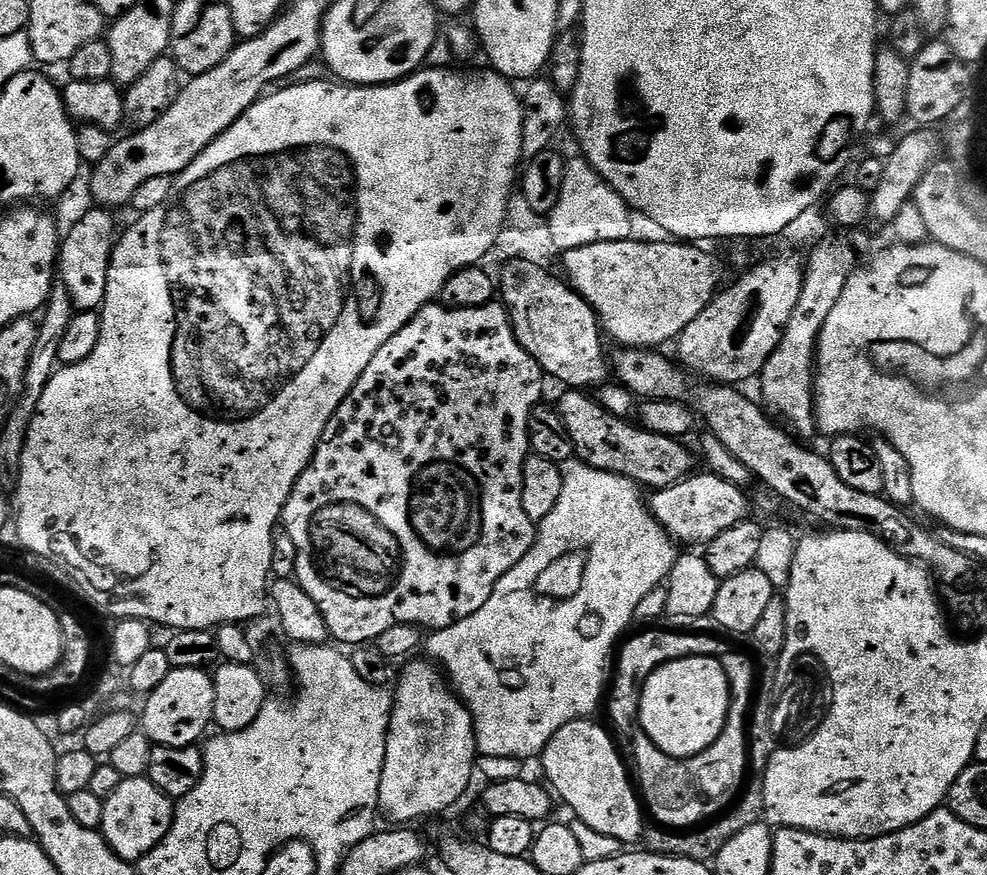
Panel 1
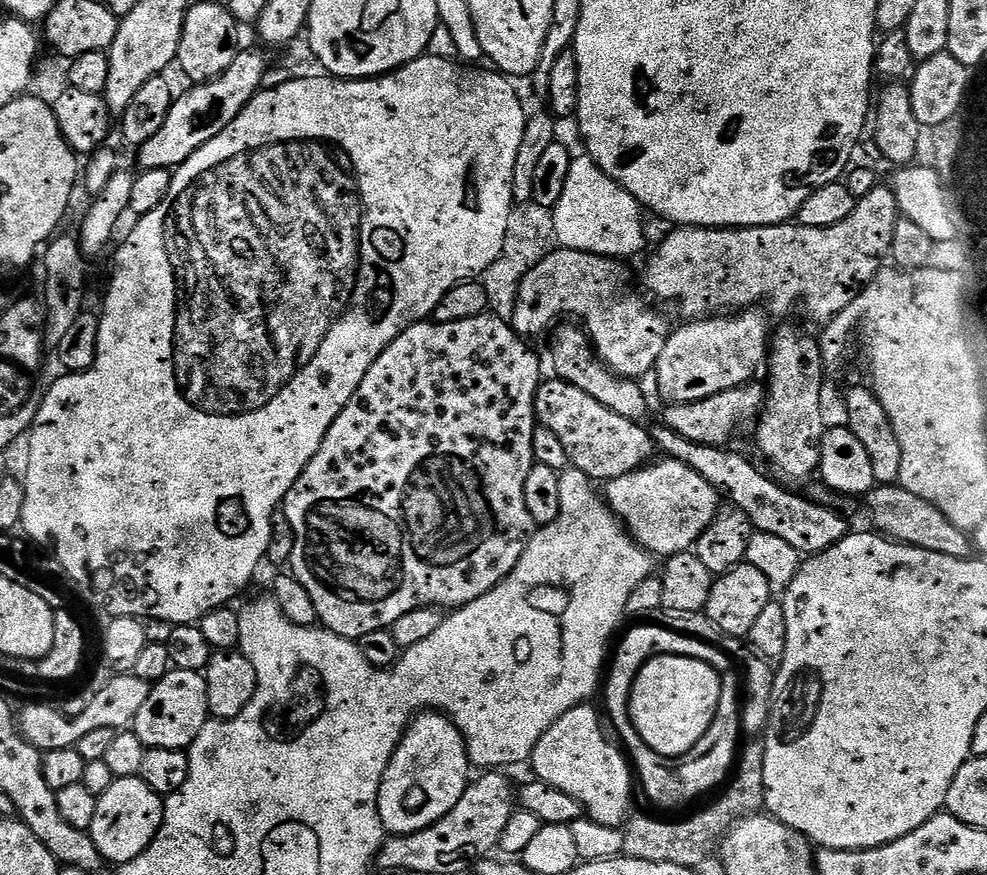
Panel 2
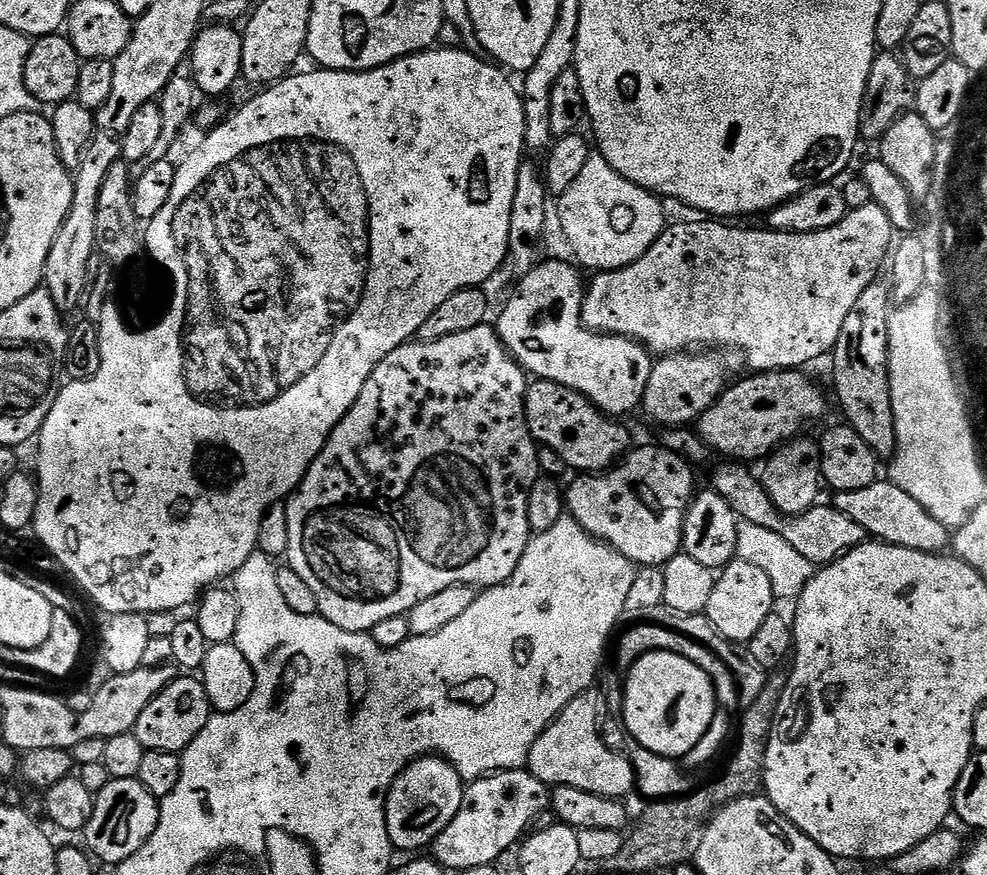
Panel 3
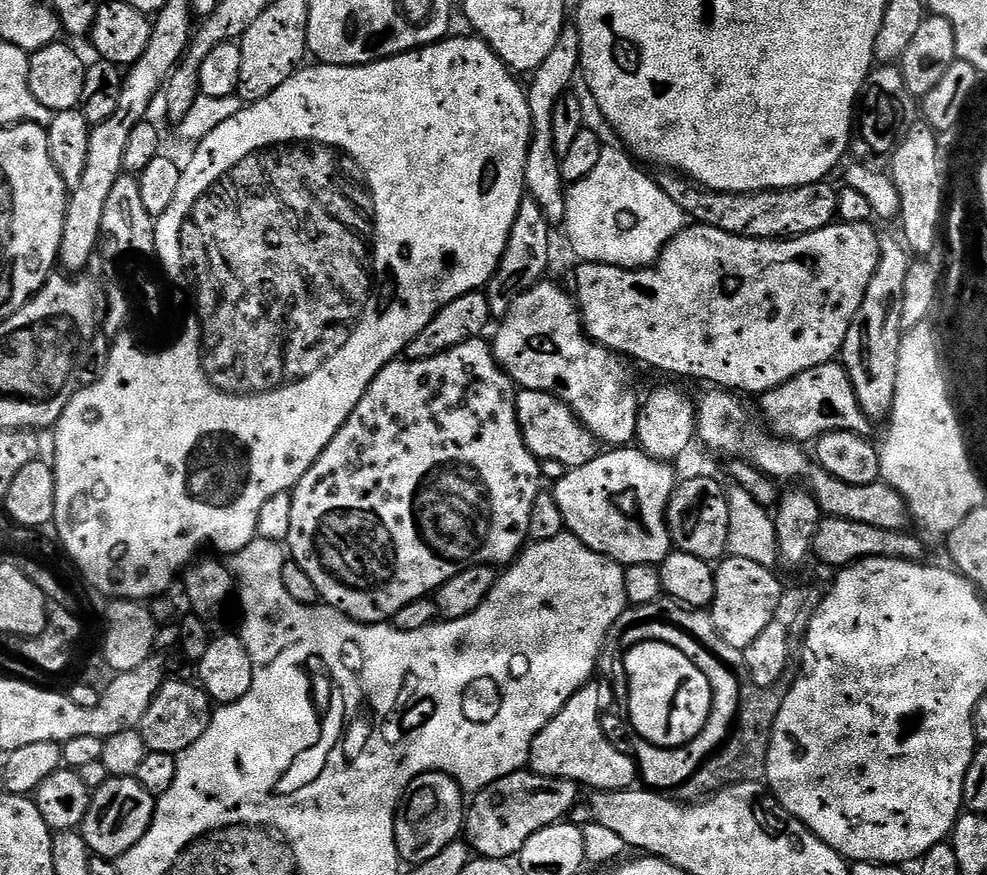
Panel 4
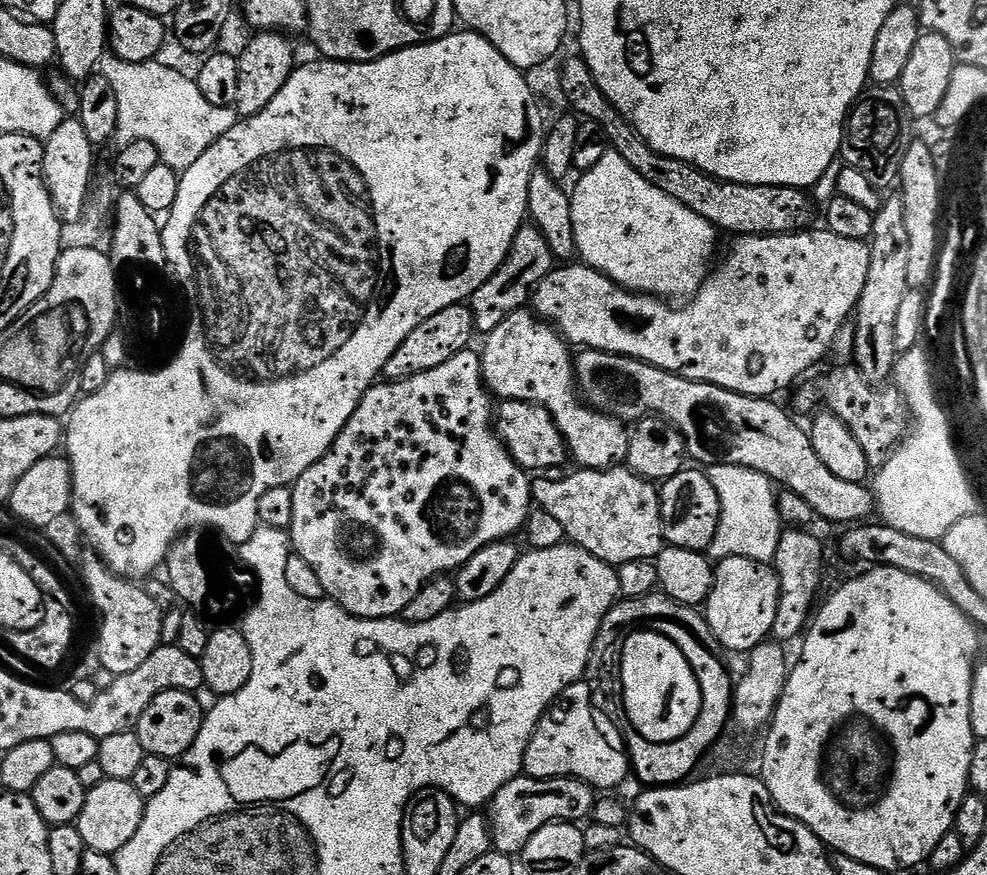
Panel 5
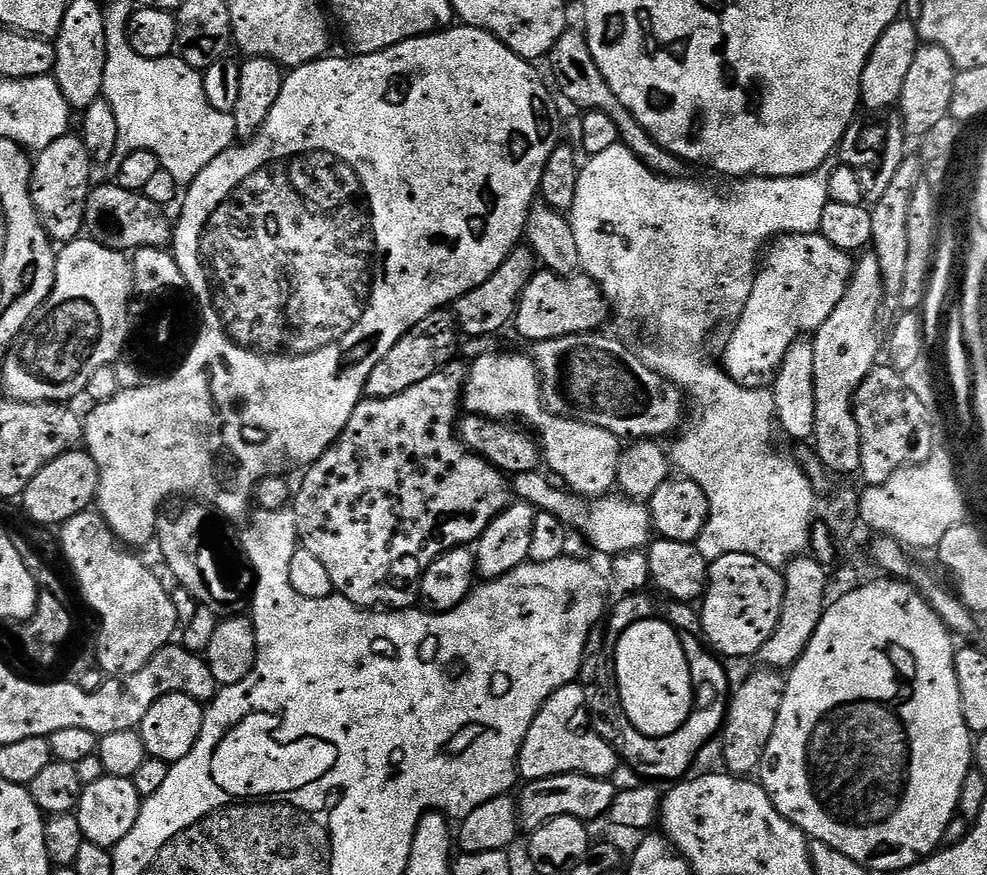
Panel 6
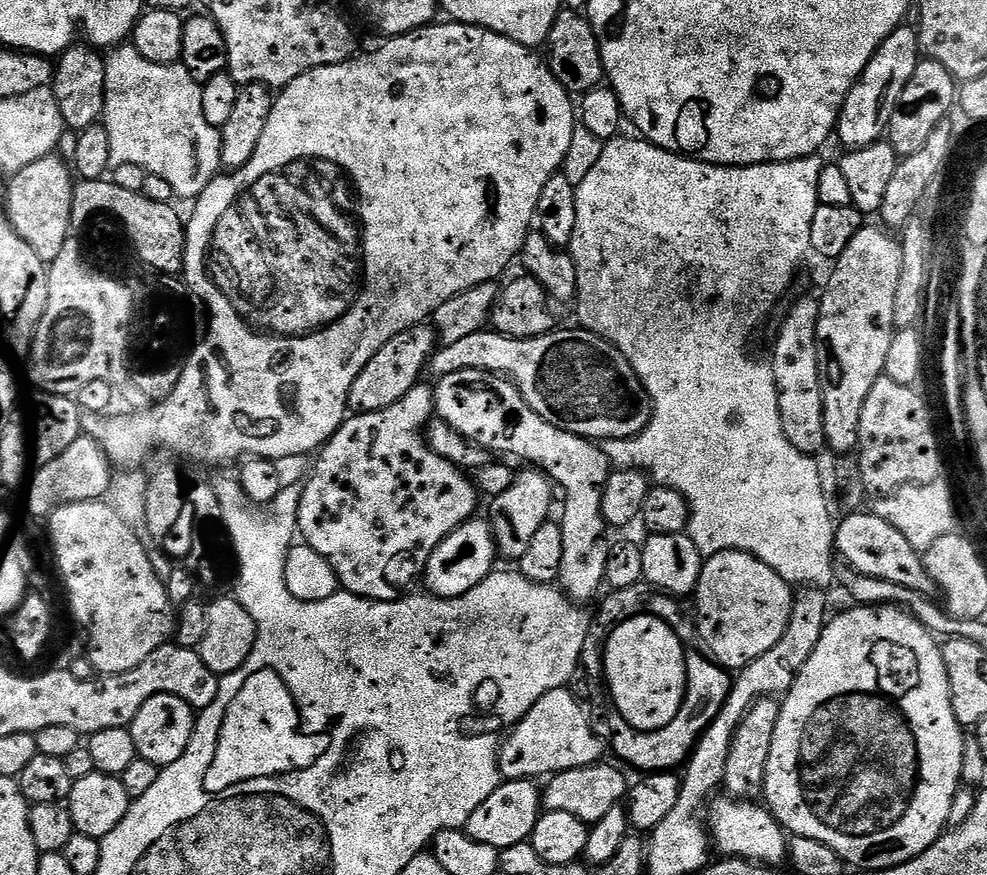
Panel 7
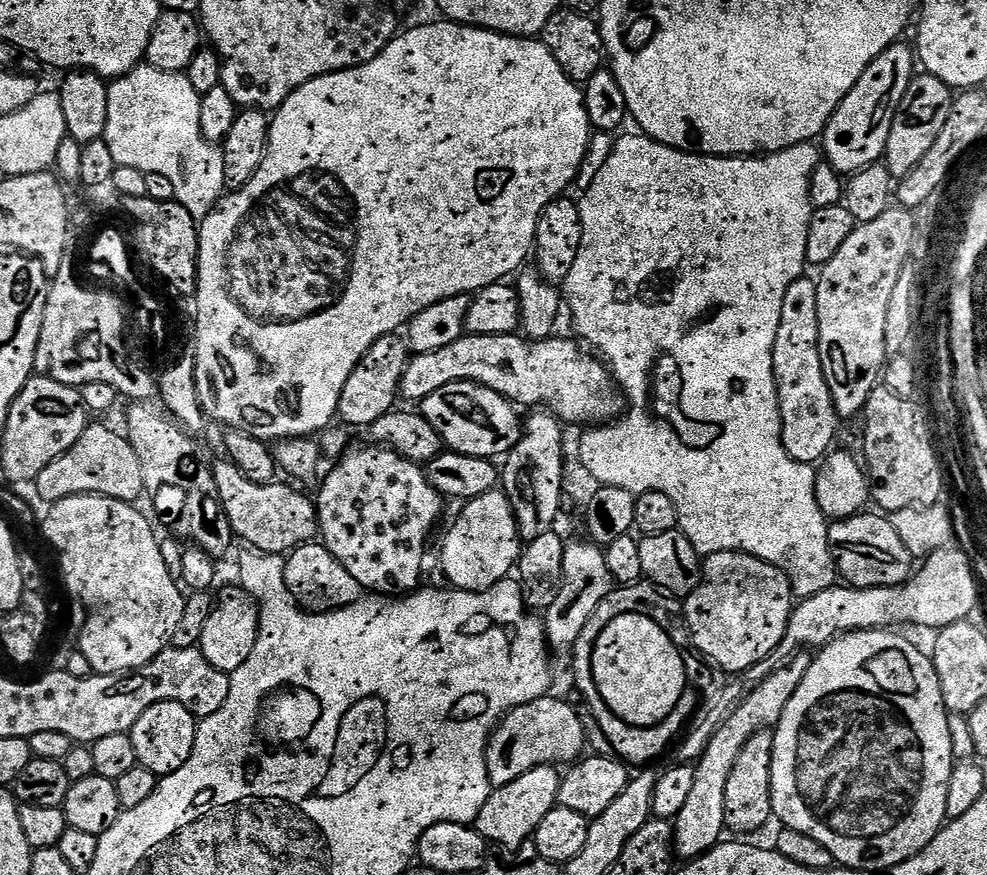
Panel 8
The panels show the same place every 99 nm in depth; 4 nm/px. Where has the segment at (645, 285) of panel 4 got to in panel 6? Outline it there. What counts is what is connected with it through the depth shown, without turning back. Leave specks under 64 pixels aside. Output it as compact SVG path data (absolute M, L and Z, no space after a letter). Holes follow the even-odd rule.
M819 234L782 236L771 241L770 247L763 253L746 306L731 325L732 333L724 344L723 371L727 372L735 384L741 384L743 388L767 389L776 378L776 371L780 368L782 358L786 356L786 350L790 350L795 340L817 332L822 322L830 318L834 306L838 306L842 294L846 292L853 267L854 260L849 253L830 246L830 242L826 242L826 238ZM547 270L537 271L534 278L522 290L516 307L514 329L531 342L557 340L563 336L577 336L579 332L595 332L603 329L610 317L610 305L602 290L583 274L557 276Z

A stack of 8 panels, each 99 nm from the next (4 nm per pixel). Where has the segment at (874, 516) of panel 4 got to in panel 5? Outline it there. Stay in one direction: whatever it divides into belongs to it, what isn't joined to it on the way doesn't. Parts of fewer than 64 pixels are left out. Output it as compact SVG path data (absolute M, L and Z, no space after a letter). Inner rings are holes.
M589 348L587 350L581 351L581 356L578 355L574 360L574 384L578 389L579 395L583 397L589 408L604 413L606 416L614 416L617 420L621 422L639 422L642 420L647 420L652 417L659 417L661 421L667 422L680 433L680 436L684 439L686 445L686 452L689 457L693 456L695 463L700 466L711 466L713 464L733 464L739 468L753 468L758 474L767 476L769 480L772 481L773 485L783 486L785 489L792 491L794 494L798 494L799 498L810 506L815 515L819 517L820 520L829 520L832 524L846 524L845 526L856 526L861 522L867 521L868 516L873 515L874 512L874 492L868 489L868 486L864 484L855 484L854 482L842 482L842 478L838 478L835 474L830 474L830 470L826 470L826 466L822 466L821 460L818 459L818 454L814 454L814 446L812 445L811 435L807 431L804 432L779 408L775 403L777 402L772 398L765 398L763 396L743 396L737 392L731 392L726 390L722 386L714 386L713 384L704 384L700 380L687 380L681 376L676 376L672 372L667 372L661 368L655 368L650 366L646 362L641 360L635 360L629 356L619 356L613 352L600 352L596 348Z

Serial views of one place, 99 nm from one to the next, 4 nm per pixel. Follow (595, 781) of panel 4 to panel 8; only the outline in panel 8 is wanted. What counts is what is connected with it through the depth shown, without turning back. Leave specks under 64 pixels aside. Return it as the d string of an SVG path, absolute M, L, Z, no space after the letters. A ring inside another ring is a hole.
M549 694L534 702L526 702L512 709L497 724L486 754L488 777L493 788L506 786L514 782L514 778L522 778L522 774L547 764L568 766L581 759L586 748L583 724L567 699L555 700L554 696Z

